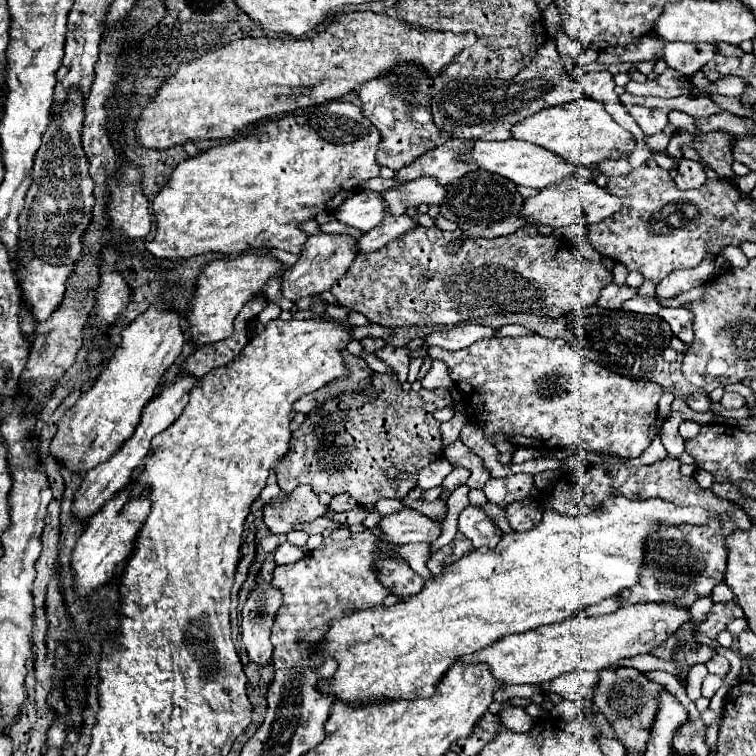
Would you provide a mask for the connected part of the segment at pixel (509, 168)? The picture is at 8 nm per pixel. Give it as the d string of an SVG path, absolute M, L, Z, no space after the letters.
M503 140L503 142L475 142L471 146L469 152L465 152L459 160L463 162L471 162L487 172L493 172L493 174L499 174L511 182L515 182L517 186L531 186L531 188L545 188L549 184L555 184L555 182L561 182L573 174L589 180L591 176L591 168L581 168L581 166L571 166L571 164L565 164L559 156L547 152L545 148L539 148L535 144L529 144L529 142L523 142L523 140Z

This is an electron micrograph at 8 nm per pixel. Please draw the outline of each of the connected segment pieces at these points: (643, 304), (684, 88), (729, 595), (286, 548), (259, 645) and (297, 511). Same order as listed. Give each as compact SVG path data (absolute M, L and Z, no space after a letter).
M633 296L631 300L627 300L623 304L623 310L627 312L633 312L633 314L657 314L661 306L657 304L657 296Z
M667 68L657 80L647 80L643 84L631 80L625 86L625 90L633 96L661 96L661 98L675 98L689 94L689 88L691 82L687 80L687 76L681 76L677 70L671 68Z
M721 582L721 584L717 584L715 588L713 588L713 592L711 592L711 598L713 598L713 602L723 602L723 600L735 600L735 594L729 590L729 586L725 584L725 582Z
M283 542L283 544L277 548L277 552L275 552L275 562L277 562L277 564L291 564L291 562L301 560L301 558L305 556L305 552L307 552L305 546L299 548L299 546L293 546L293 544L289 544L289 542Z
M259 584L249 592L249 598L241 608L241 628L243 628L241 636L243 636L247 654L255 664L267 666L271 662L273 646L271 646L269 636L271 636L271 626L273 626L273 620L277 616L277 610L281 608L281 604L283 604L283 594L273 584Z
M297 486L289 496L275 498L263 506L263 520L273 534L291 532L295 522L311 522L325 514L325 506L319 504L317 494L307 486Z

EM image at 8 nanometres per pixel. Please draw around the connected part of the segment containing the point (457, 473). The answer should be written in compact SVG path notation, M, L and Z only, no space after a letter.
M455 468L445 480L443 480L443 488L445 490L449 490L449 492L453 492L455 488L459 488L459 486L463 486L465 482L467 482L467 478L469 478L469 470L467 468Z

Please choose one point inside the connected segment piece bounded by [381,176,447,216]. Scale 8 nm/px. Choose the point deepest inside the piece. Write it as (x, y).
(410, 195)

